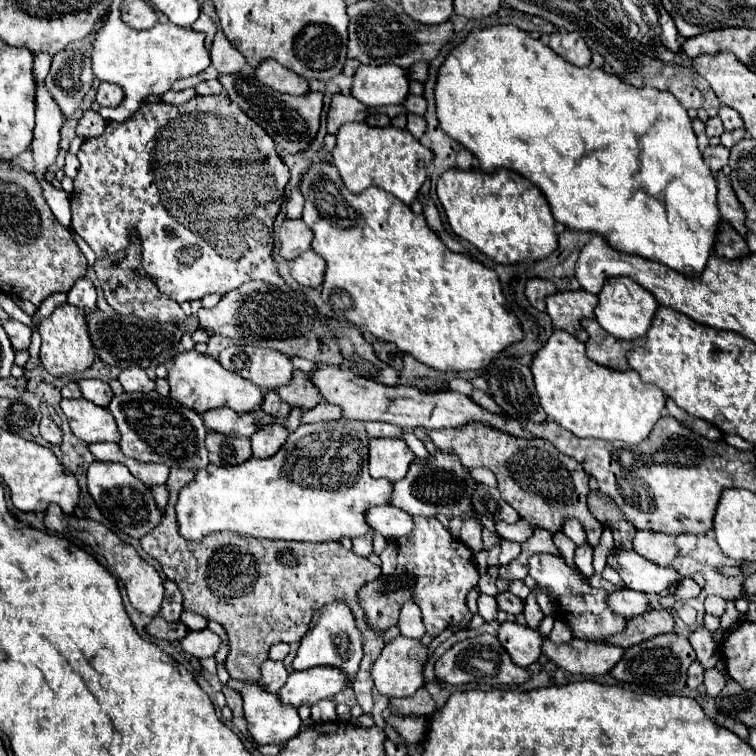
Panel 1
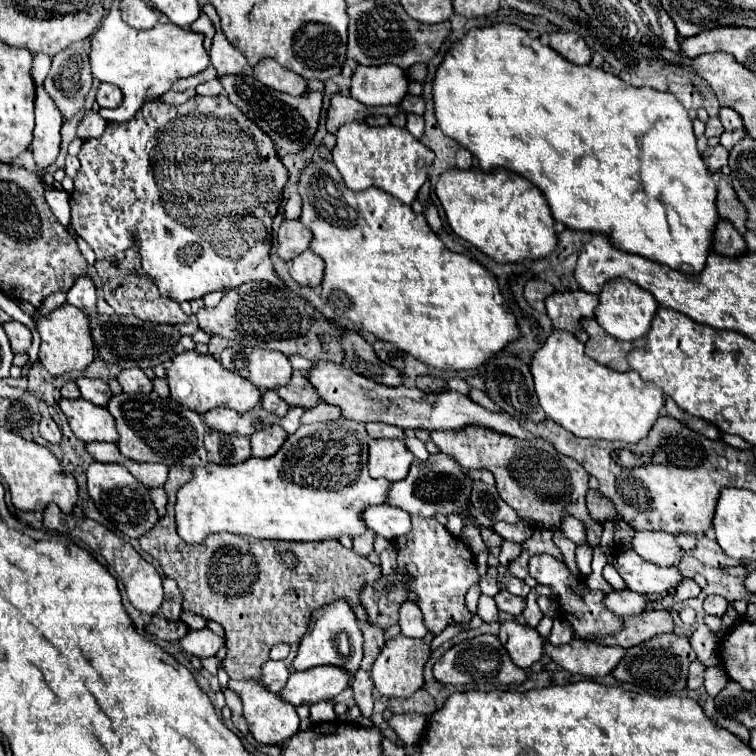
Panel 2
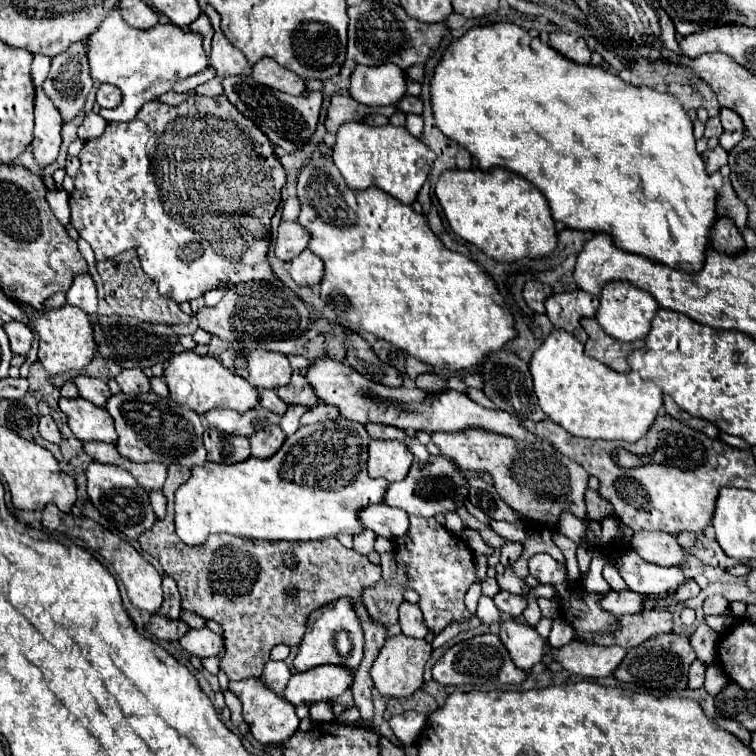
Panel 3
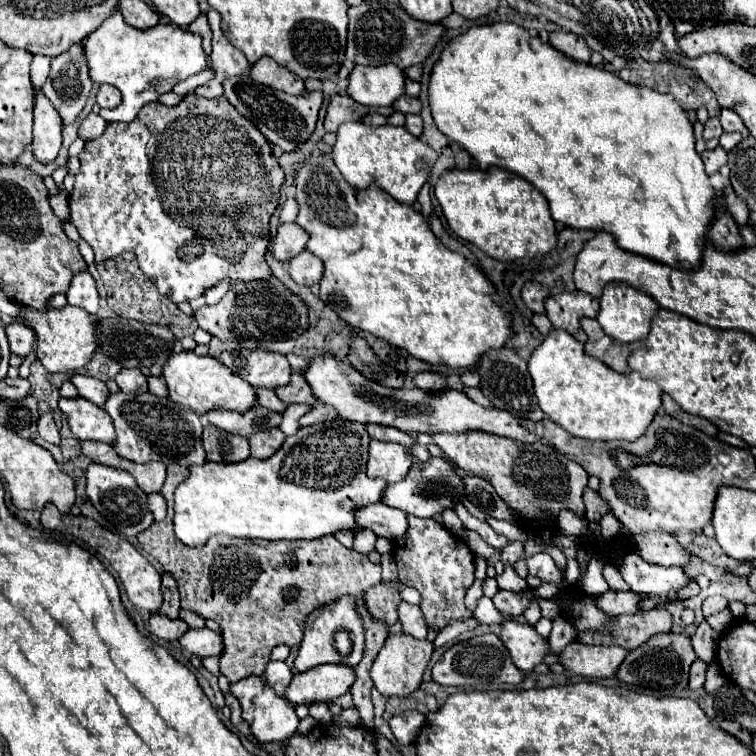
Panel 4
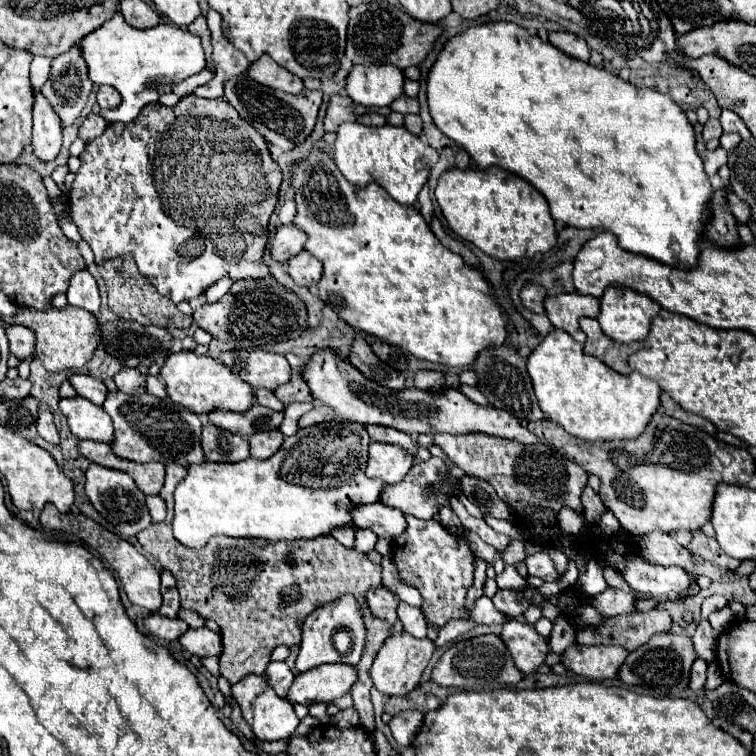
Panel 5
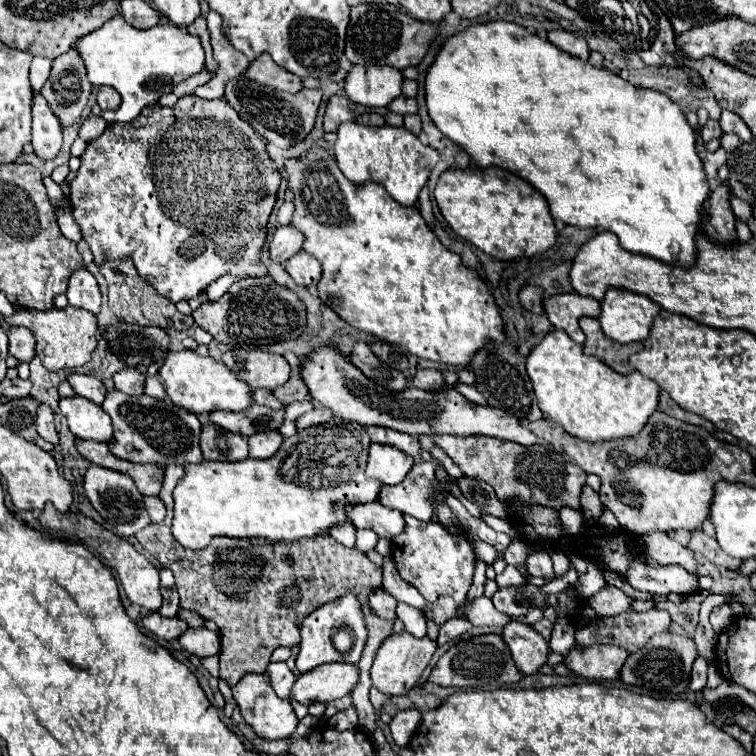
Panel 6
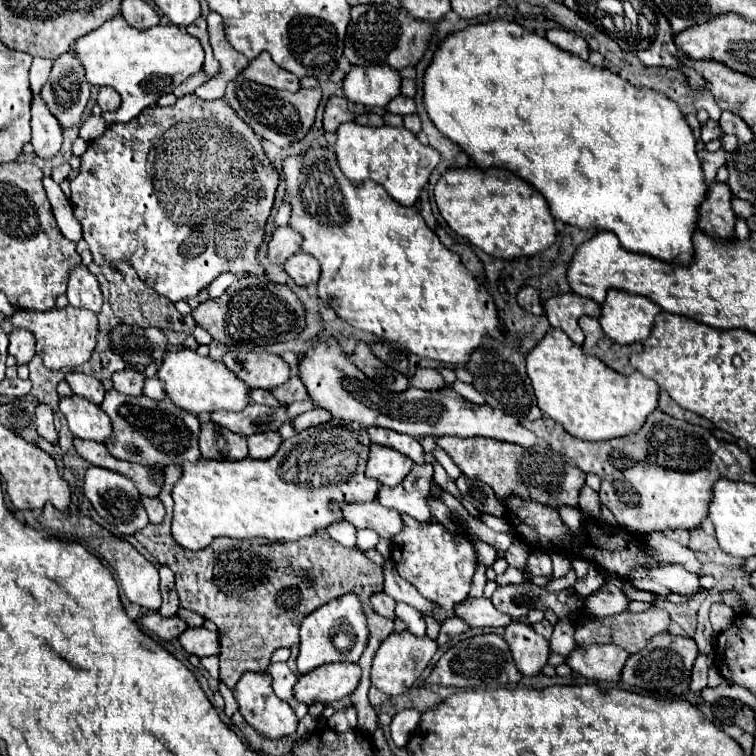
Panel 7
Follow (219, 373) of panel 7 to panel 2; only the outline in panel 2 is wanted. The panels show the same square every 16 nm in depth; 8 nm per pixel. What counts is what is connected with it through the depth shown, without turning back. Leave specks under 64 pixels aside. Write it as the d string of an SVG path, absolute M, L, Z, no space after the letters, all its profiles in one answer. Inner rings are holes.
M196 350L174 356L172 366L168 368L166 380L170 384L170 398L198 414L204 414L218 406L232 408L236 412L248 412L252 408L260 406L260 402L262 402L262 392L258 386L254 386L252 382L244 380L238 374L232 374L216 358L212 358L208 354L198 354Z

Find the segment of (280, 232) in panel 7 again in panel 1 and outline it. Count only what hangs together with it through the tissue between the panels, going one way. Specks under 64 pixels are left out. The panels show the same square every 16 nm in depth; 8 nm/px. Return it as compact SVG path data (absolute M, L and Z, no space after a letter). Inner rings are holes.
M284 220L280 226L280 254L288 260L304 254L312 244L312 230L302 220Z

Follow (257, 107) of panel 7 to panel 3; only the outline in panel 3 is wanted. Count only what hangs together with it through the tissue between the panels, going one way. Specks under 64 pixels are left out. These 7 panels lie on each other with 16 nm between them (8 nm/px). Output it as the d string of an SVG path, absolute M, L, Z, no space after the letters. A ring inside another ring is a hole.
M246 74L240 76L228 76L222 80L226 98L284 152L296 152L300 150L316 132L320 108L322 108L322 92L304 92L300 96L290 96L278 90L272 90L268 86L256 84L254 80L246 78Z

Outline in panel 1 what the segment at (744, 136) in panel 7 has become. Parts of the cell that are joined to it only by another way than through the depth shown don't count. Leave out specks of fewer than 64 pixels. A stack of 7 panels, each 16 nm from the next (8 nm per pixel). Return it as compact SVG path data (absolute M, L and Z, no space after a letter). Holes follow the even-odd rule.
M722 106L722 108L720 108L720 112L718 112L718 116L720 116L720 120L722 120L722 124L724 124L724 128L726 128L726 130L742 128L742 120L740 120L740 114L738 114L736 110Z

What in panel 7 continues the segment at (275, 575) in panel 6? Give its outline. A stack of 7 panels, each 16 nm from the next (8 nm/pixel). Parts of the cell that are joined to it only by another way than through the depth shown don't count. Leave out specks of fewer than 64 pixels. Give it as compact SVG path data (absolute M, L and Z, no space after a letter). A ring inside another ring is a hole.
M168 466L166 468L166 484L160 492L160 500L166 506L166 518L160 524L148 524L148 528L136 532L136 540L162 564L168 566L174 576L176 576L176 590L180 596L180 606L186 610L194 610L198 612L202 618L212 620L218 626L218 636L220 636L220 680L224 680L228 686L234 686L240 676L244 672L264 672L270 664L270 656L276 648L290 648L294 644L298 644L300 636L300 624L302 620L314 612L316 608L320 608L322 604L344 596L346 592L352 592L360 598L364 614L366 614L366 622L368 622L368 644L362 652L362 658L358 662L358 666L362 668L362 680L356 686L356 690L352 692L352 702L354 708L358 712L358 730L362 730L364 734L372 736L376 726L376 712L372 708L372 704L368 702L368 690L370 690L370 664L372 658L378 650L378 644L392 634L394 622L388 618L378 616L372 606L370 606L370 594L376 594L380 590L380 572L382 566L376 566L374 562L370 562L360 550L356 548L344 548L342 544L338 544L332 538L304 538L304 540L294 540L294 542L268 542L264 538L254 538L254 540L232 540L232 538L216 538L212 540L212 544L208 548L202 550L188 550L188 548L180 548L180 544L176 544L176 540L172 538L170 532L170 520L172 520L172 484L176 484L176 480L180 478L180 466ZM352 564L362 564L358 570Z

